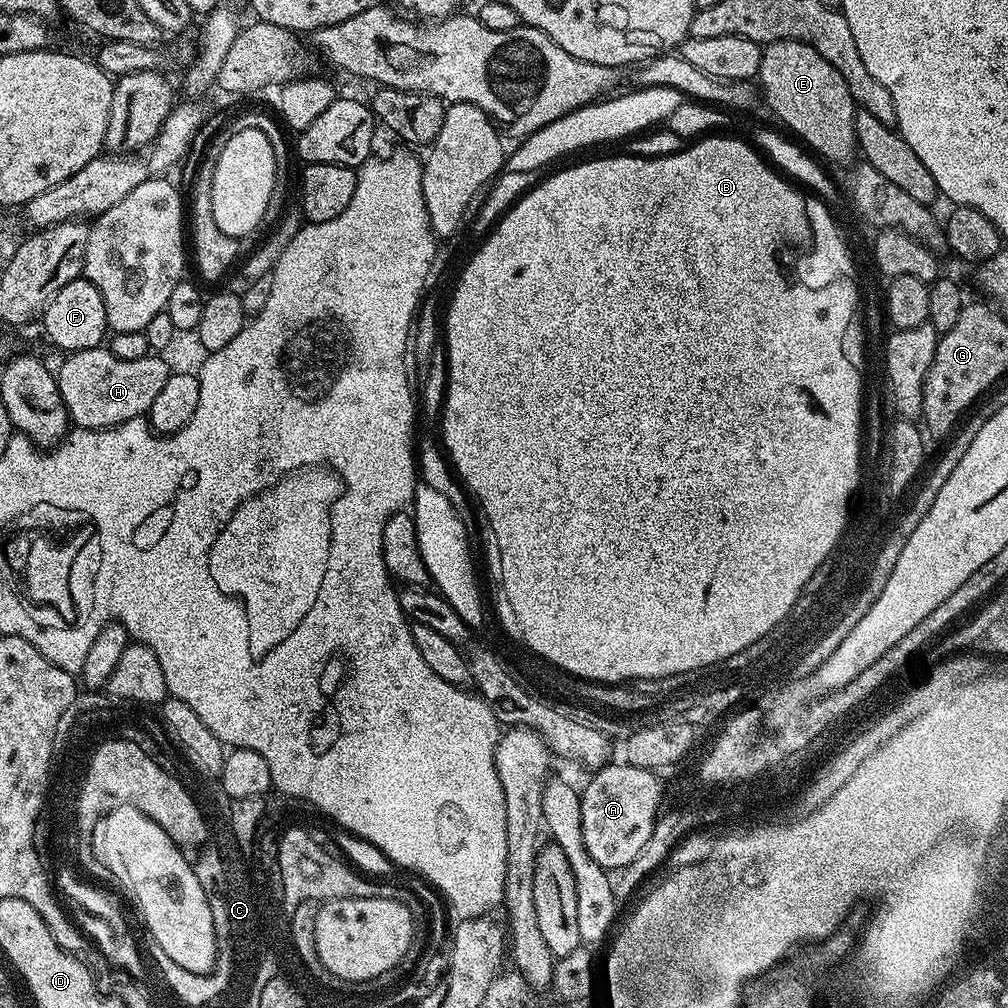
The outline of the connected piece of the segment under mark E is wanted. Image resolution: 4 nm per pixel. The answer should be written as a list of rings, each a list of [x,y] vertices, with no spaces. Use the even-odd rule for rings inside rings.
[[[779,40],[763,45],[758,88],[769,110],[817,157],[825,156],[832,164],[844,164],[852,155],[857,155],[854,130],[858,111],[856,103],[852,101],[846,78],[842,78],[842,74],[838,74],[838,70],[834,70],[818,50],[814,50],[814,46],[797,40]]]

